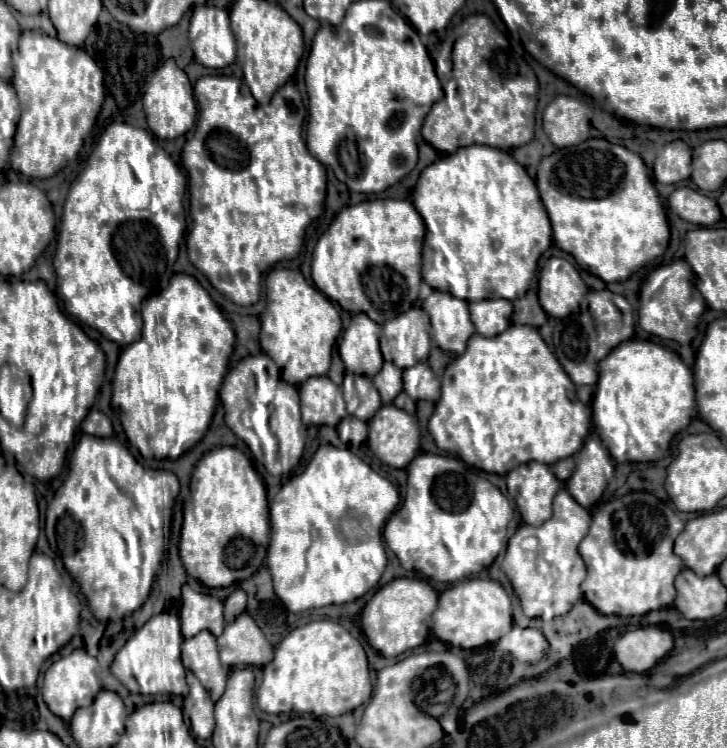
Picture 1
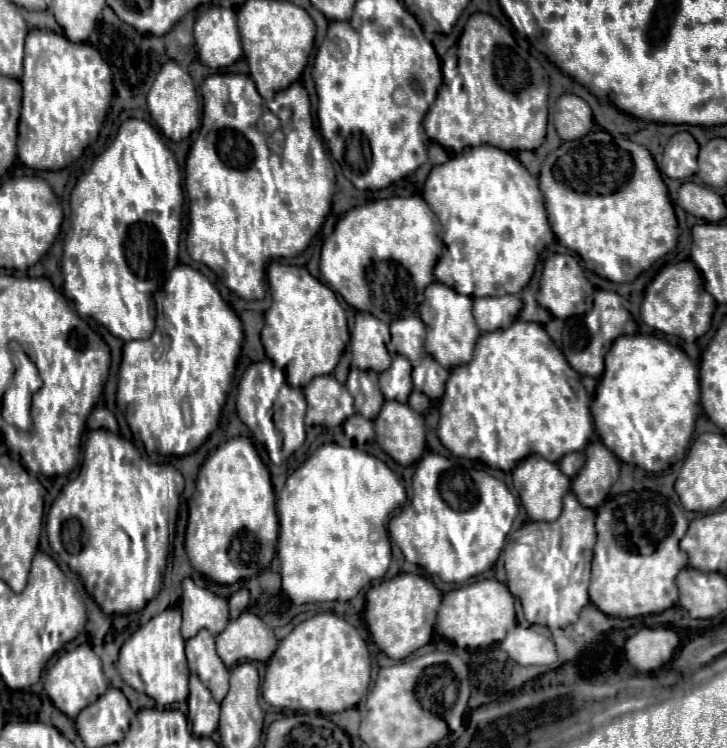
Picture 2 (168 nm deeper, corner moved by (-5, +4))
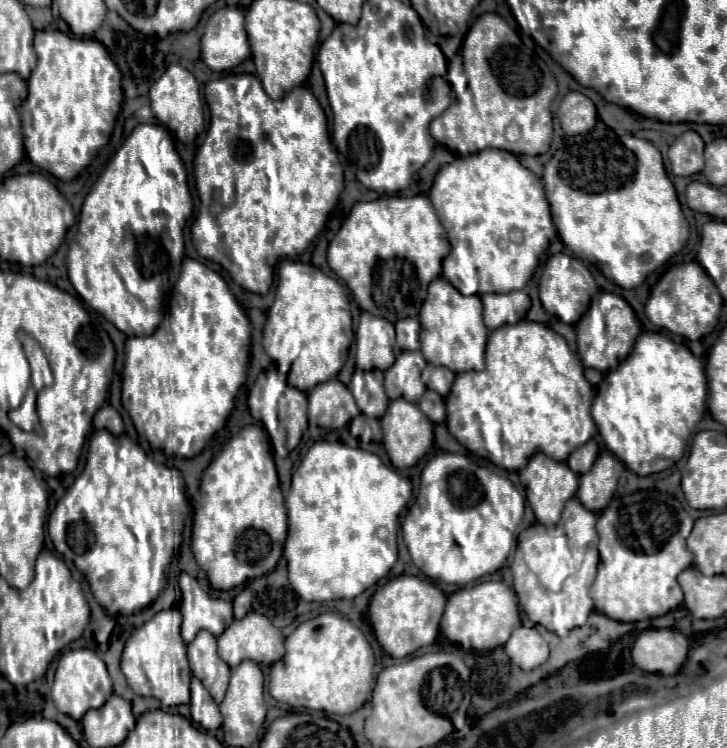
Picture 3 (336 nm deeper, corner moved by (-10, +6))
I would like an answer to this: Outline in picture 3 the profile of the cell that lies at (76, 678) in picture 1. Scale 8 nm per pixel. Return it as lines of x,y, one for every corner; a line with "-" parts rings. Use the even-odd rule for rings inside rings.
81,648
81,650
69,650
59,658
55,682
51,690
51,698
59,712
71,716
73,720
81,720
83,714
91,708
103,706
103,702
111,696
111,678
107,672
105,662
97,656
95,650

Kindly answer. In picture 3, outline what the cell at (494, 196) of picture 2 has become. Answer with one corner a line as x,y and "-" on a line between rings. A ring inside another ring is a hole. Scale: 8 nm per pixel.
487,148
441,166
429,198
450,243
443,278
463,295
525,288
540,263
539,256
557,236
541,178
505,150

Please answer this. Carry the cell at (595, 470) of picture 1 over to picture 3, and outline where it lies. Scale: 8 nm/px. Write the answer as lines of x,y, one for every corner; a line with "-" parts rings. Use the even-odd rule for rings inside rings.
601,452
593,468
579,478
579,502
591,512
601,512
617,488
617,478
617,458
611,452

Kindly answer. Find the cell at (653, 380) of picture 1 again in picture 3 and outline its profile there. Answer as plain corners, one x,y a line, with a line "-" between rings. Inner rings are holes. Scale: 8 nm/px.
643,332
635,340
631,354
603,378
591,407
592,418
607,448
639,476
649,476
671,468
685,454
687,440
707,410
705,366
685,344
675,344
659,332

